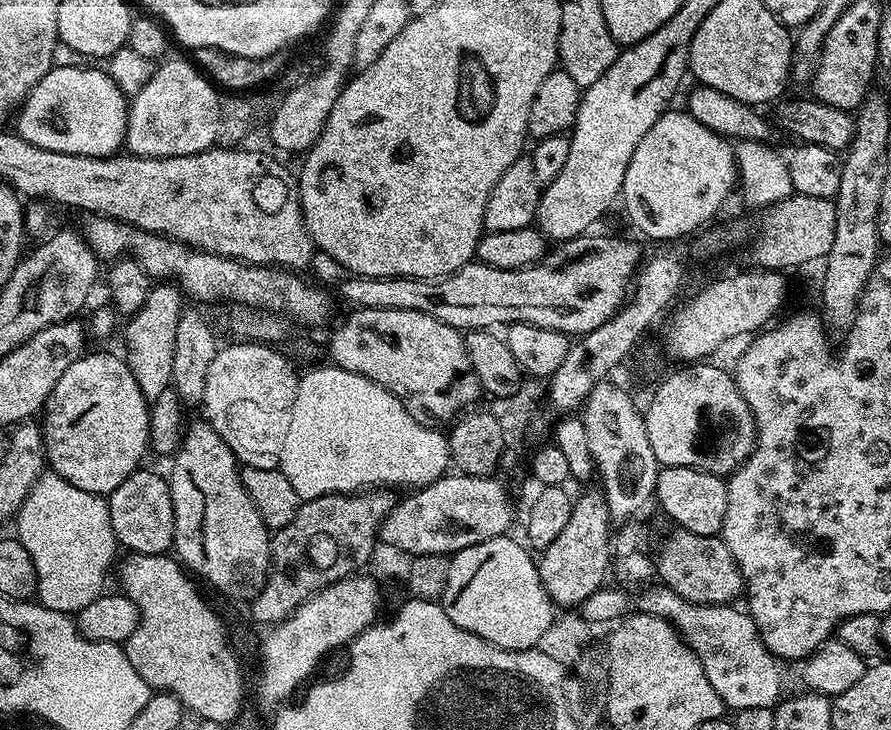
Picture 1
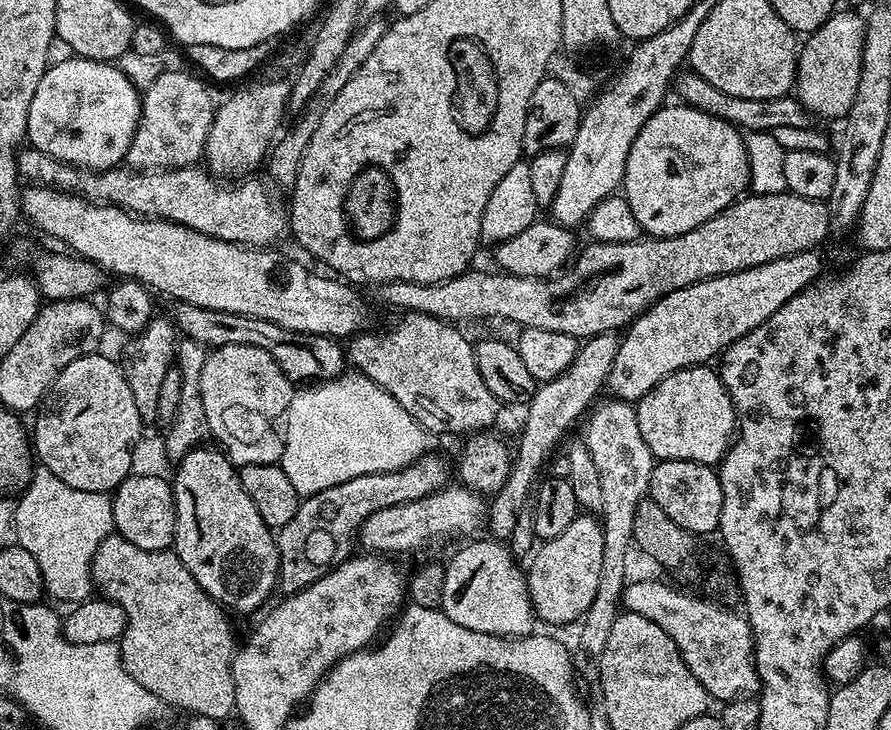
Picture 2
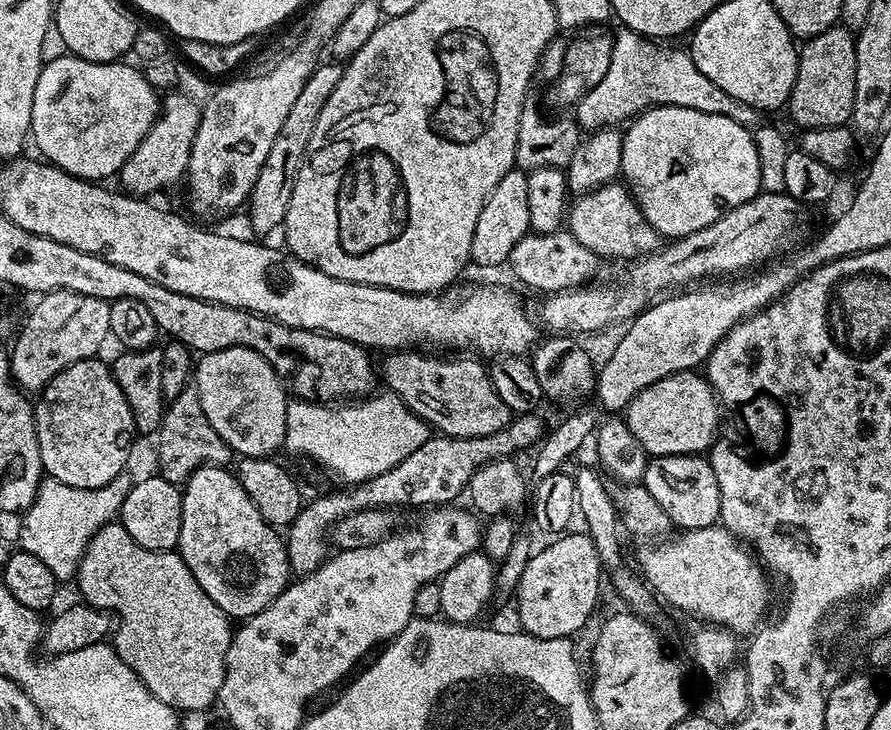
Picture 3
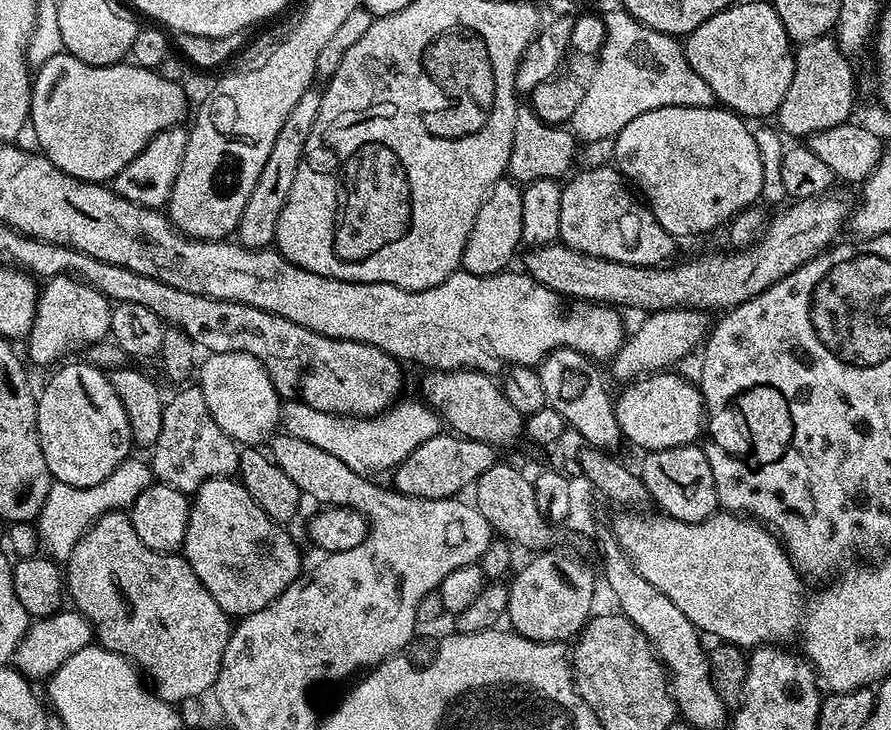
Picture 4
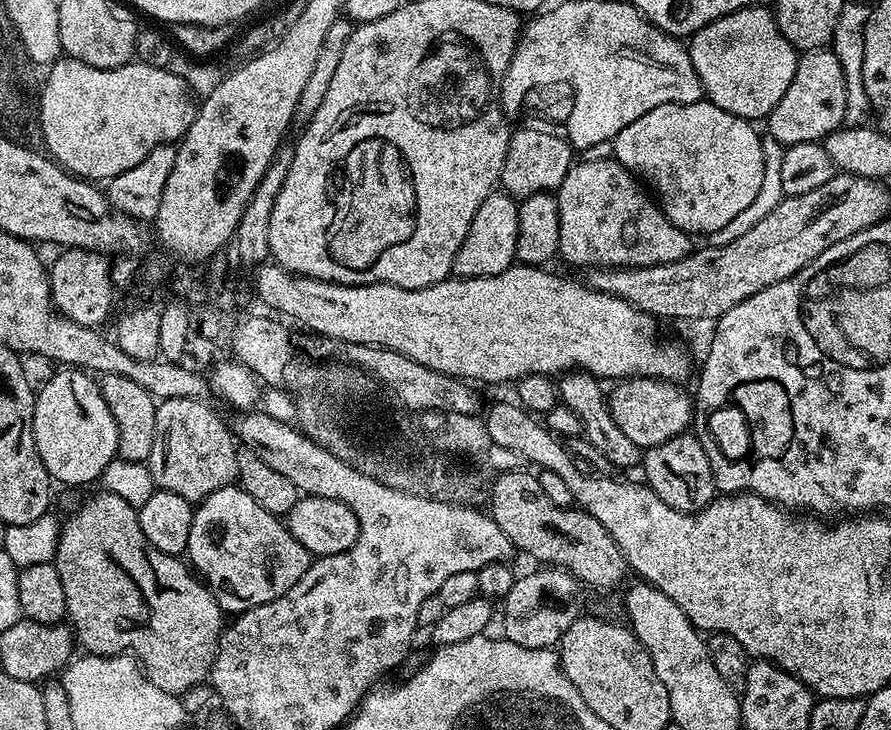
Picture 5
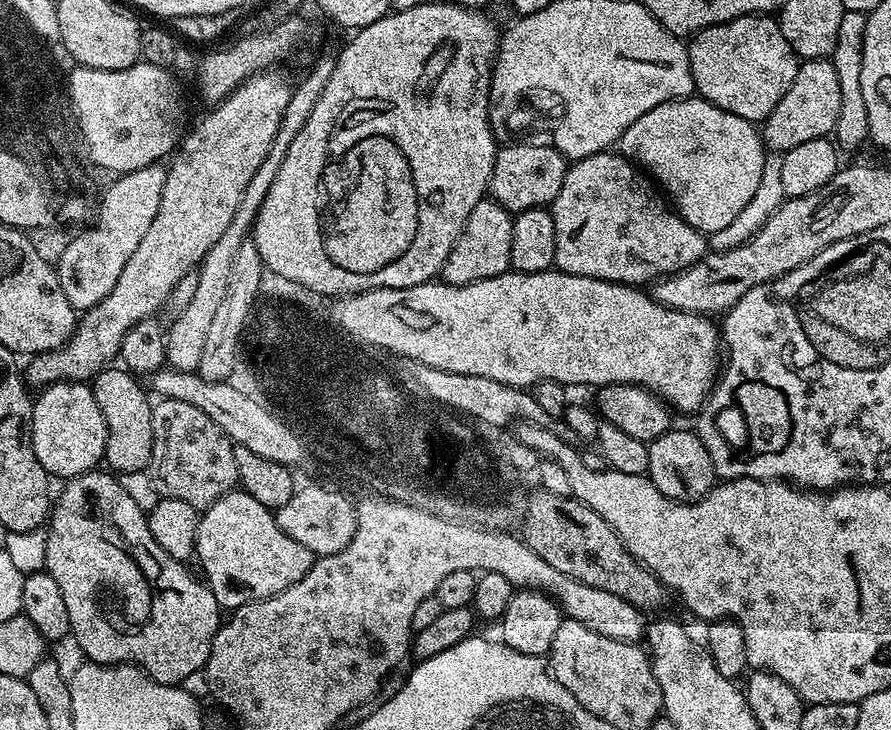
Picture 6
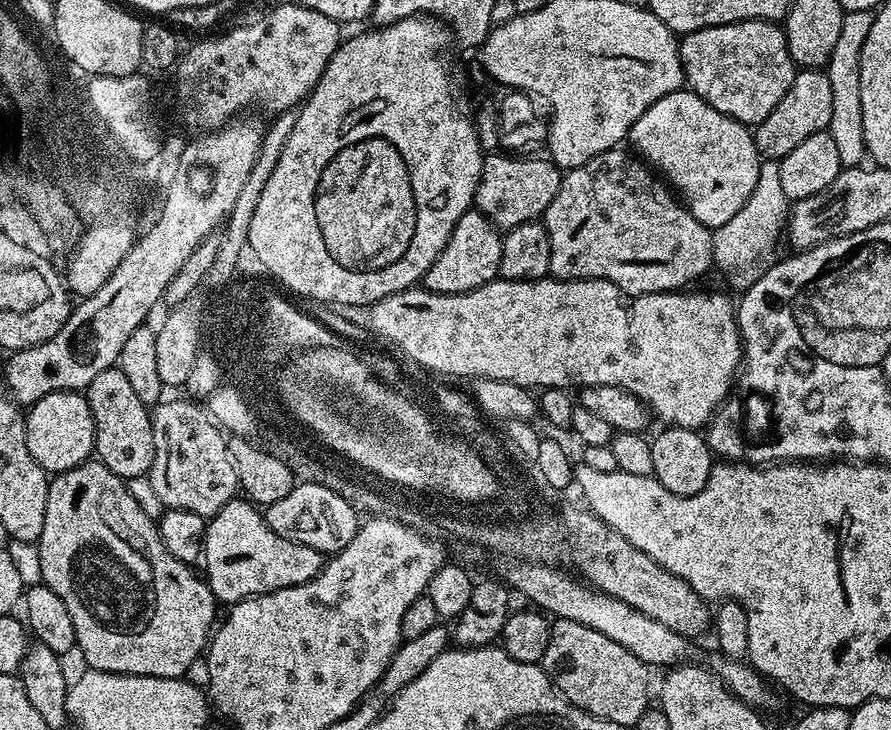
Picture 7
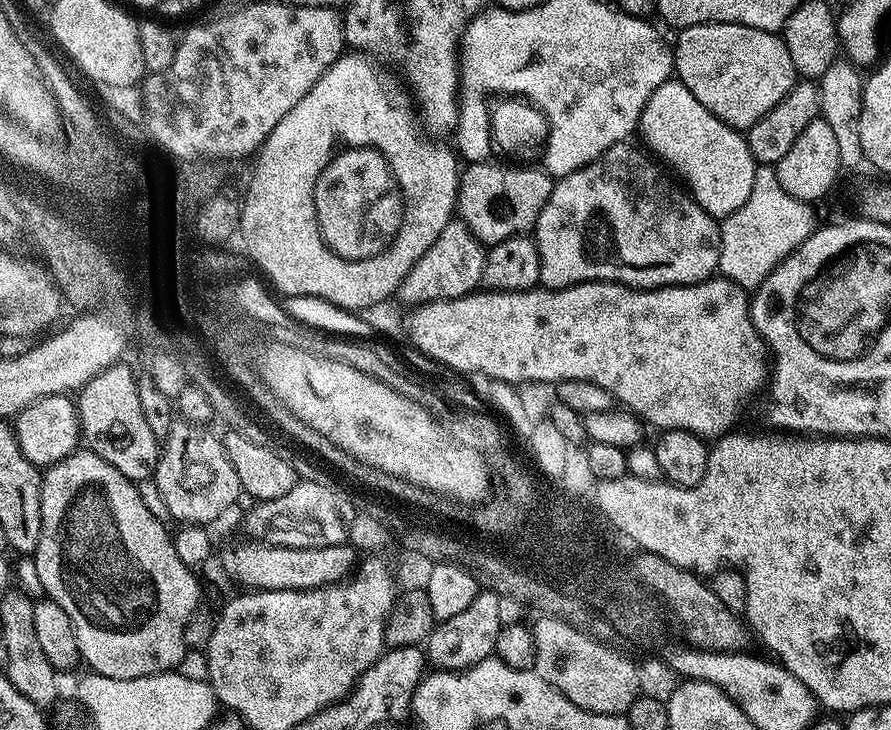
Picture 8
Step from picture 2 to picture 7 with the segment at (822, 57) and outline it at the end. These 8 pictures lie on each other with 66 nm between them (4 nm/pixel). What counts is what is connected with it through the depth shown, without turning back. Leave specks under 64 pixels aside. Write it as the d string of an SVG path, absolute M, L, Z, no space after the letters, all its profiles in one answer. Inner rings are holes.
M806 68L797 71L790 90L786 90L782 102L766 114L760 124L755 125L756 149L759 150L764 160L780 161L795 150L800 143L806 142L810 134L823 132L830 122L833 92L830 87L830 78L827 71L819 68Z

